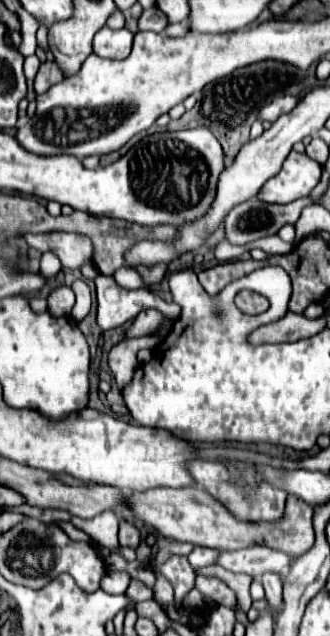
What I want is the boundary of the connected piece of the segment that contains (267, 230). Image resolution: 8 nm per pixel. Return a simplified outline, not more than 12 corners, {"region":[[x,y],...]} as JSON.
{"region":[[251,198],[229,212],[225,238],[245,246],[295,224],[313,204],[285,206]]}

